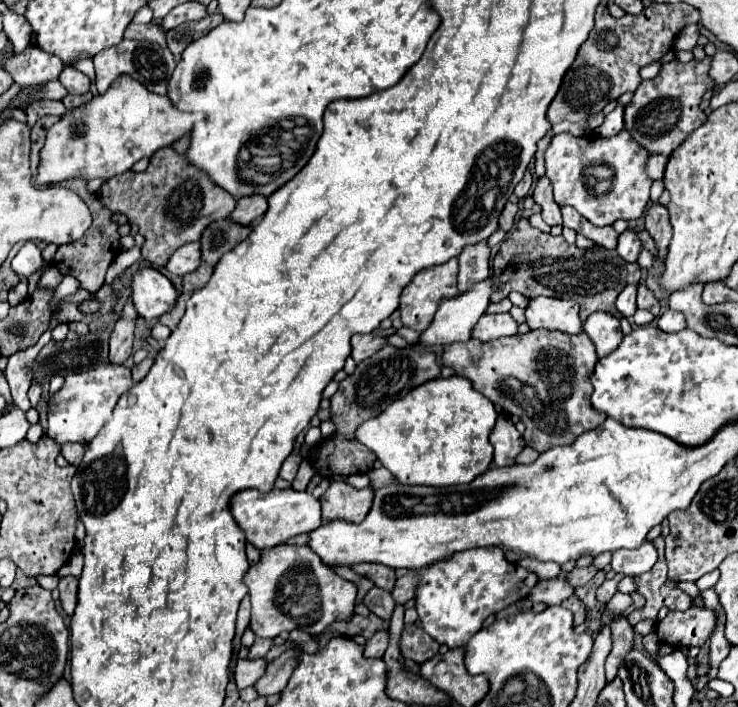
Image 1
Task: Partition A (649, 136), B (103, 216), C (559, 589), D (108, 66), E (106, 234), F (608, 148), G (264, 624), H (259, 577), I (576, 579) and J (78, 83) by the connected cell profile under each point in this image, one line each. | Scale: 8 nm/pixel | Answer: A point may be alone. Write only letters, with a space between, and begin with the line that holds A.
A
B E
C
D
F
G H
I
J

